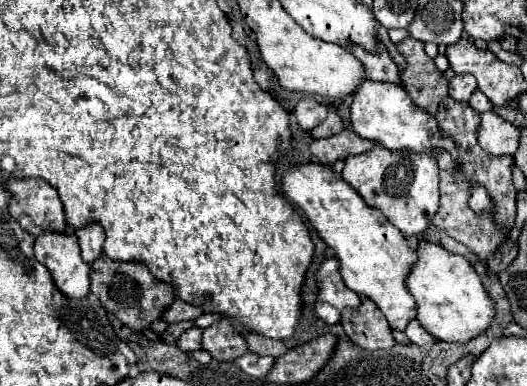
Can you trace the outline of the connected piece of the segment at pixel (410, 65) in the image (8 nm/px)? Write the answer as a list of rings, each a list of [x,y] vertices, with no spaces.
[[[407,36],[397,44],[397,50],[405,58],[405,66],[399,68],[401,86],[419,108],[435,116],[439,100],[447,96],[449,82],[435,68],[433,60],[423,52],[423,42],[411,40]]]

